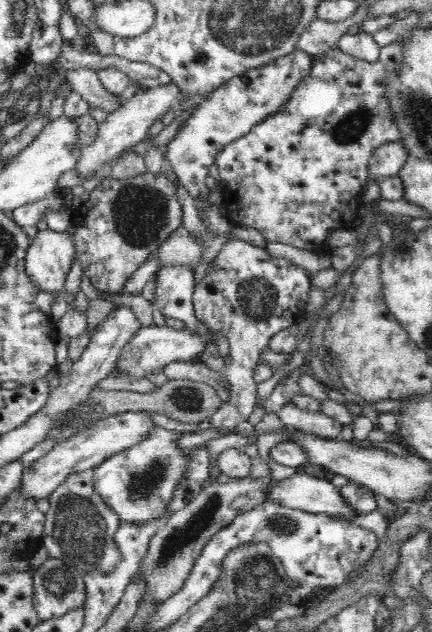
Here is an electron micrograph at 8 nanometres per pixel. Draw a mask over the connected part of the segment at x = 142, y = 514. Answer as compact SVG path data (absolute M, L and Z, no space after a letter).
M156 427L148 438L142 442L134 444L134 447L126 449L126 451L118 451L112 457L108 457L106 461L102 461L96 469L94 469L94 487L95 491L104 499L104 502L111 508L112 512L118 514L120 523L126 522L147 522L164 515L172 497L176 486L182 481L184 472L186 471L186 460L190 450L180 450L176 444L182 433L178 431L167 431L162 427Z

